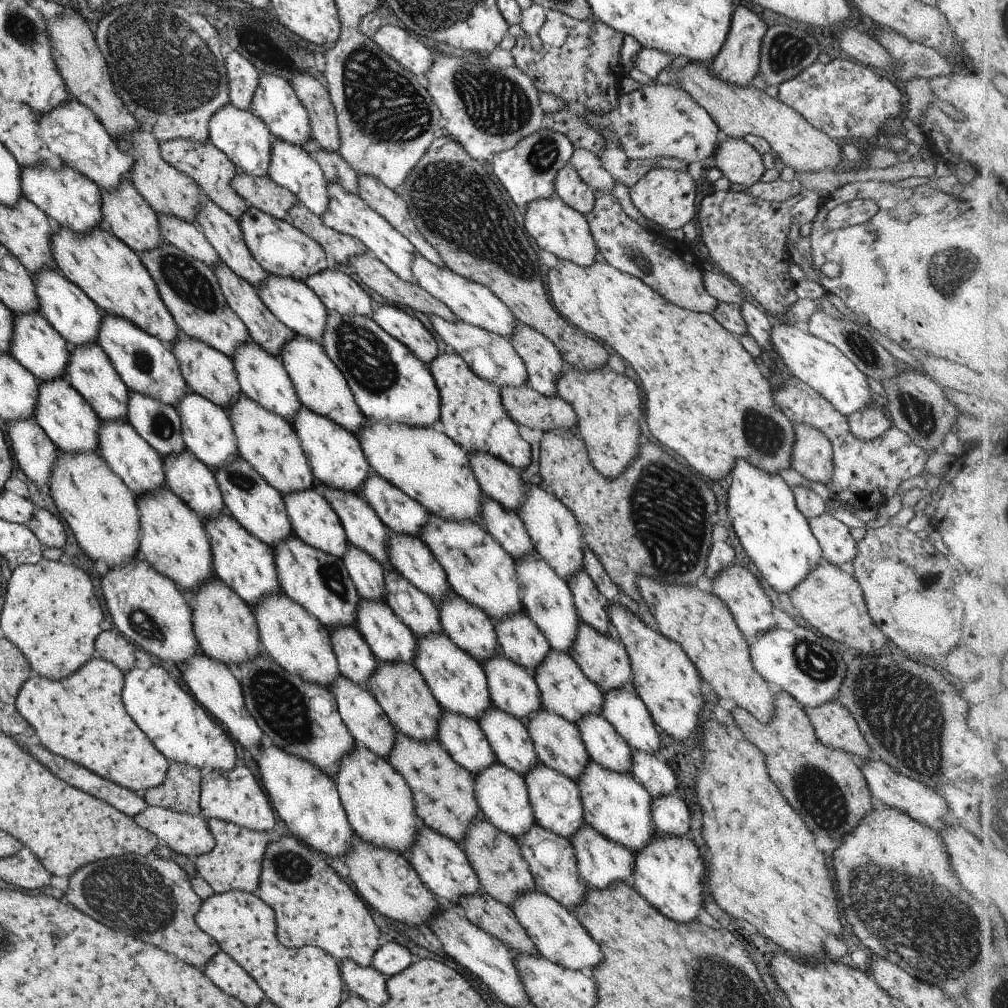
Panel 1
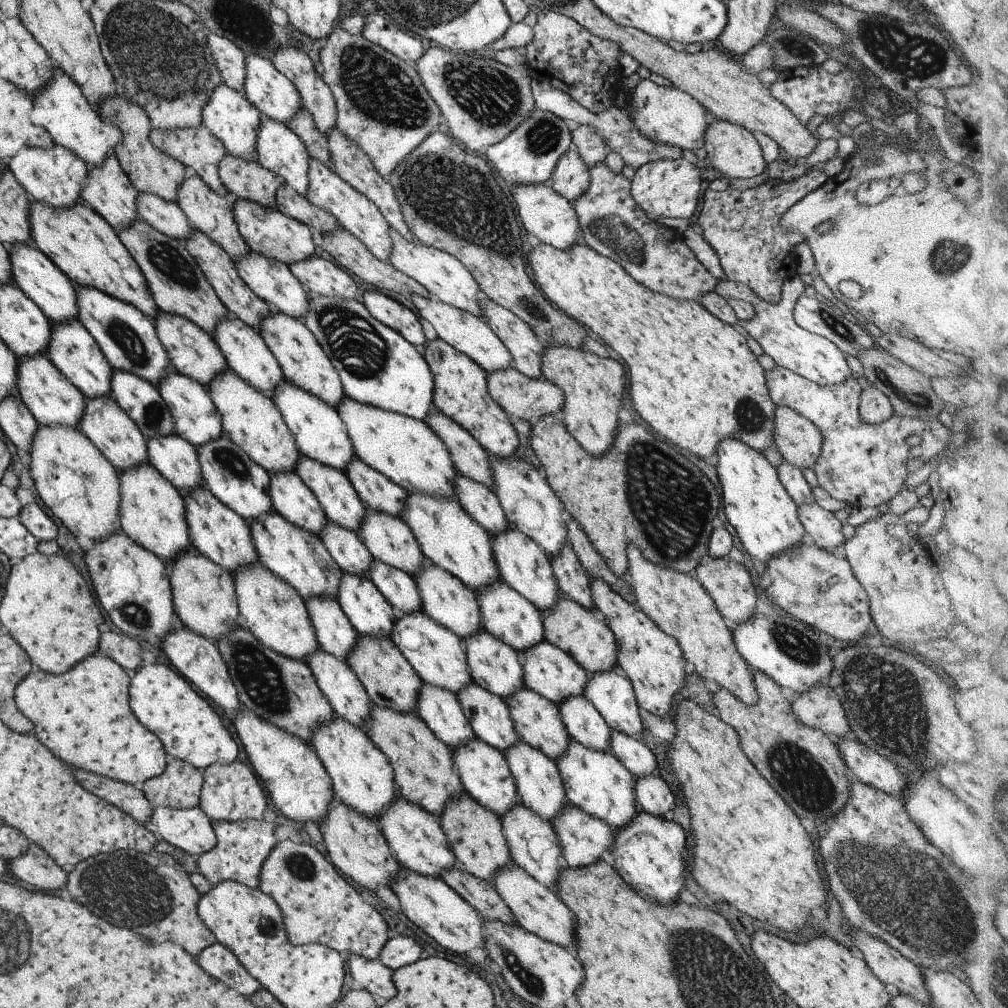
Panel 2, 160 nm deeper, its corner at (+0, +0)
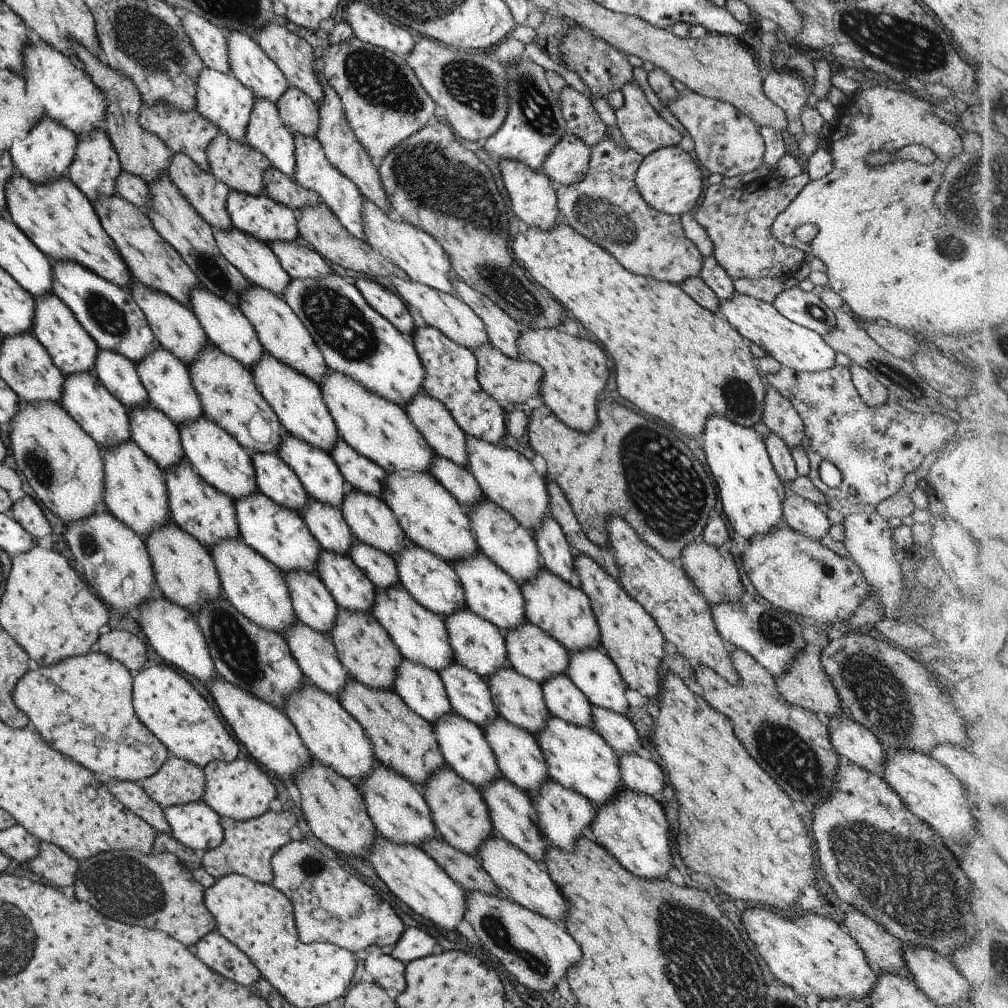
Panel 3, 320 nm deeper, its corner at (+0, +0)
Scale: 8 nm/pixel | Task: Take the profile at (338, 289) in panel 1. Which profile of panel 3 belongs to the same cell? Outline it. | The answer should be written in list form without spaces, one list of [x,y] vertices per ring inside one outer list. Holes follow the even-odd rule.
[[[271,241],[267,246],[273,251],[277,262],[284,268],[284,271],[291,279],[314,279],[326,274],[333,273],[332,266],[322,259],[313,249],[307,246],[299,246],[295,241]]]

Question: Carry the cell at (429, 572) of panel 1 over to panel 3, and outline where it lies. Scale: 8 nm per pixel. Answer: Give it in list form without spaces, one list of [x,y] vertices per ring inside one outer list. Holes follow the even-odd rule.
[[[346,486],[344,497],[340,504],[340,513],[345,524],[349,527],[353,538],[371,545],[373,548],[396,556],[398,550],[405,544],[405,536],[397,524],[394,514],[389,507],[375,495],[365,494]]]

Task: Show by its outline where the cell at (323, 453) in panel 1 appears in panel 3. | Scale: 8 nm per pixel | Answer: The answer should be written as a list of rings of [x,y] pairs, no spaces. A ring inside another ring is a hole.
[[[265,350],[261,353],[256,365],[252,366],[251,374],[256,389],[272,408],[283,430],[326,453],[332,449],[339,434],[324,405],[317,383],[299,373],[298,370],[284,365]]]

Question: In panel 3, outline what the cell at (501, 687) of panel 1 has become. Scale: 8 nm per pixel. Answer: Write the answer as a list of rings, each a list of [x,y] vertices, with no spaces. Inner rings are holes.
[[[461,607],[443,618],[447,640],[452,650],[452,658],[480,677],[488,678],[497,669],[507,664],[502,632],[491,622],[477,616],[468,607]]]

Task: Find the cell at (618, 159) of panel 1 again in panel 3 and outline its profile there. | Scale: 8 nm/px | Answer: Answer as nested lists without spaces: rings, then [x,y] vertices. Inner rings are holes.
[[[635,82],[624,84],[620,91],[623,96],[623,103],[621,107],[614,110],[614,115],[616,126],[623,136],[626,147],[633,149],[635,153],[640,154],[643,158],[661,147],[678,144],[679,132],[659,116],[653,106],[647,102],[643,91],[639,89]]]

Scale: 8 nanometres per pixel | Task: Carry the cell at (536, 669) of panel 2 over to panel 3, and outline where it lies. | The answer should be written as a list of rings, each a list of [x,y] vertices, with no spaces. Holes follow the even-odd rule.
[[[523,621],[515,628],[503,631],[504,647],[507,664],[519,674],[542,684],[545,679],[555,675],[565,675],[568,661],[568,652],[557,640],[545,634],[538,626],[529,621]]]

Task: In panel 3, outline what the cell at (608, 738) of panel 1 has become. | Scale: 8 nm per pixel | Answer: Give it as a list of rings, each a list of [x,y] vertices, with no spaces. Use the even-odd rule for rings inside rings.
[[[565,675],[545,679],[542,693],[549,714],[580,727],[591,727],[591,704]]]

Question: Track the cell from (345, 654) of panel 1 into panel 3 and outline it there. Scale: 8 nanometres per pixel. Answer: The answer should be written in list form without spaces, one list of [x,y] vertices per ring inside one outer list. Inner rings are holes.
[[[298,570],[282,576],[296,620],[329,636],[337,606],[317,574]]]

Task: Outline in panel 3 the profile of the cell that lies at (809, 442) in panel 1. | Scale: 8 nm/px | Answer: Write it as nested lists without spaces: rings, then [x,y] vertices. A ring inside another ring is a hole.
[[[764,382],[766,391],[760,420],[789,448],[800,445],[803,438],[803,421],[790,402],[783,398],[771,385]]]

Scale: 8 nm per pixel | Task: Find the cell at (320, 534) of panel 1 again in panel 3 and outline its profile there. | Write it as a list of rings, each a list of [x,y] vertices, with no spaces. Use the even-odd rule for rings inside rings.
[[[251,453],[256,490],[282,507],[300,514],[309,496],[295,473],[273,453]]]

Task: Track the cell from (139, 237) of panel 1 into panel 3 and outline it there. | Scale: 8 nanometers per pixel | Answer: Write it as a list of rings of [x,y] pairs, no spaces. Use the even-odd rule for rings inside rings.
[[[95,127],[84,135],[76,136],[75,154],[68,166],[66,176],[91,202],[101,197],[115,195],[114,180],[121,172],[116,152],[103,127]]]

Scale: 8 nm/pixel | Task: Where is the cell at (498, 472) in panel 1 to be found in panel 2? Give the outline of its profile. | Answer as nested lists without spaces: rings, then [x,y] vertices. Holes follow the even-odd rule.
[[[433,408],[425,418],[426,426],[433,430],[449,450],[453,466],[462,476],[477,482],[485,488],[493,489],[495,482],[491,476],[489,457],[481,446],[455,422],[445,418],[441,412]]]

